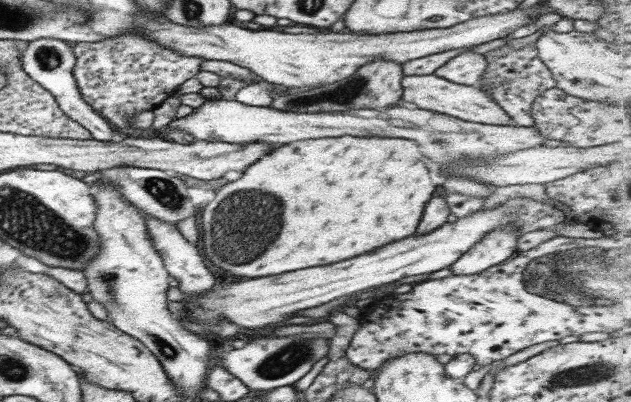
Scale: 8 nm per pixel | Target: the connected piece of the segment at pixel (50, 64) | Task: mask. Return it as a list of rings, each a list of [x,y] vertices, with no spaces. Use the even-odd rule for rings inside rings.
[[[36,39],[28,41],[28,46],[21,52],[20,64],[26,75],[34,83],[38,83],[46,92],[56,100],[57,106],[72,120],[79,123],[84,129],[90,132],[91,138],[96,141],[117,140],[117,135],[112,126],[87,103],[82,101],[80,92],[76,87],[72,75],[72,68],[75,64],[73,51],[69,43],[58,39]]]

